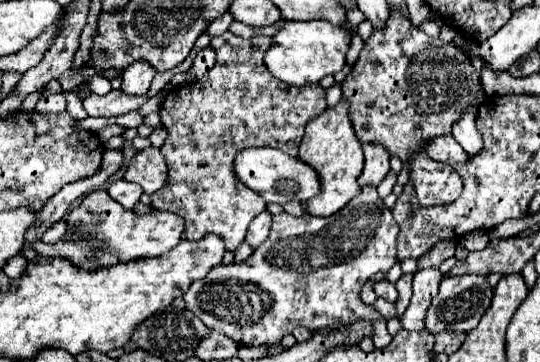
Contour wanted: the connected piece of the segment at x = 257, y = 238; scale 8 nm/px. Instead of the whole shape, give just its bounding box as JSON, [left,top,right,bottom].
[246,210,272,250]

